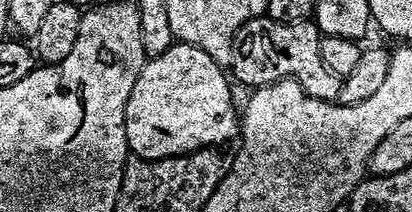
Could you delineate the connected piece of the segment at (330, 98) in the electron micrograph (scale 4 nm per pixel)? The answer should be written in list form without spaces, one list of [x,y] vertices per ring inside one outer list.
[[[265,16],[248,20],[234,33],[234,51],[228,63],[233,81],[257,88],[282,78],[295,78],[304,92],[325,102],[337,102],[343,78],[332,72],[332,68],[328,68],[320,56],[323,37],[318,23],[313,20],[277,22]]]

